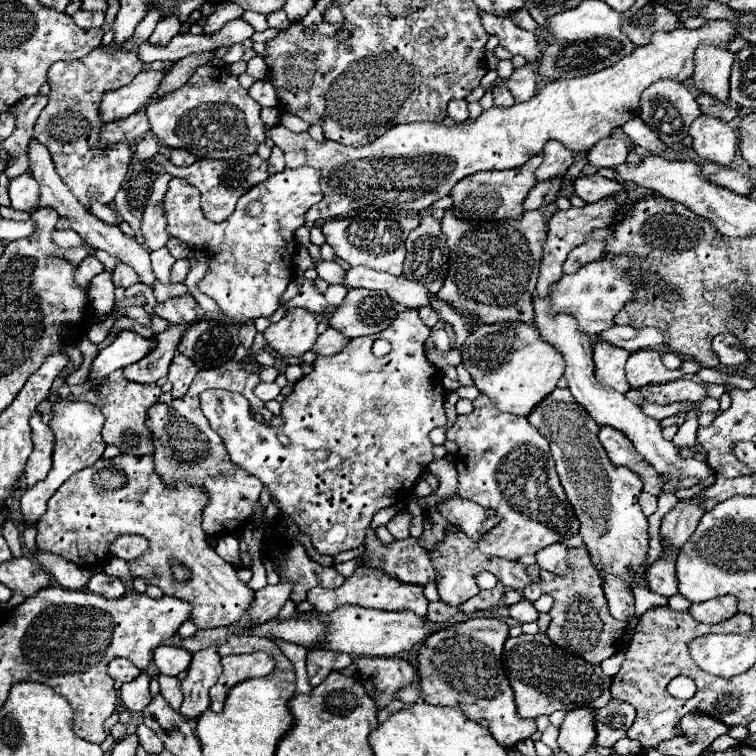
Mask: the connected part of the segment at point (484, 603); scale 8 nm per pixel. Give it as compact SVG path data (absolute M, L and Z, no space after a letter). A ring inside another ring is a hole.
M497 583L491 591L479 591L475 597L471 597L469 601L461 603L457 609L461 613L475 613L475 611L485 611L493 605L497 605L501 601L501 597L505 595L505 587L501 583Z

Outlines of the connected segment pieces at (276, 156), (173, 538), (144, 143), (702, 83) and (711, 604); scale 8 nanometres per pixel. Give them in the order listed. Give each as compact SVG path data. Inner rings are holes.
M273 147L271 157L269 157L269 173L277 173L285 169L285 159L283 159L283 151L279 147Z
M119 455L111 459L113 465L127 479L119 489L105 489L93 483L95 475L107 467L105 459L75 473L55 497L47 513L37 521L37 549L63 557L79 567L97 569L109 563L113 557L109 547L123 533L137 533L151 541L151 549L131 563L133 577L143 577L149 585L157 585L165 595L185 599L191 605L191 619L197 629L233 627L249 611L255 591L243 583L235 567L221 559L207 543L201 529L201 509L207 503L207 495L201 487L187 483L165 485L153 471L153 457ZM171 559L179 561L191 571L187 581L177 581L171 571Z
M147 135L145 139L141 139L141 141L135 145L133 159L135 159L135 161L145 161L145 159L151 159L157 151L159 151L159 147L157 147L155 137L153 137L153 135Z
M701 43L695 49L695 71L693 83L699 91L719 97L721 101L729 99L729 71L733 63L733 51L727 45L705 45Z
M723 595L723 597L703 601L703 603L693 603L689 613L693 619L701 623L721 623L737 613L737 597Z

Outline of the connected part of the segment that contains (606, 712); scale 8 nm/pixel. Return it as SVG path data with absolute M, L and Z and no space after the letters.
M611 699L605 707L595 709L597 745L611 747L615 741L623 739L633 719L635 719L635 709L623 701Z

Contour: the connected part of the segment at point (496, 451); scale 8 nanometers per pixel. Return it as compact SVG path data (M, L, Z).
M479 395L473 399L473 411L467 415L457 415L455 423L445 435L449 441L459 445L459 457L455 457L455 467L459 473L459 497L475 501L487 509L495 509L501 517L501 523L495 525L483 539L479 539L477 545L483 553L503 559L519 559L523 555L535 555L551 543L579 535L579 521L559 483L549 441L545 441L545 437L531 427L525 417L503 413L489 397Z

